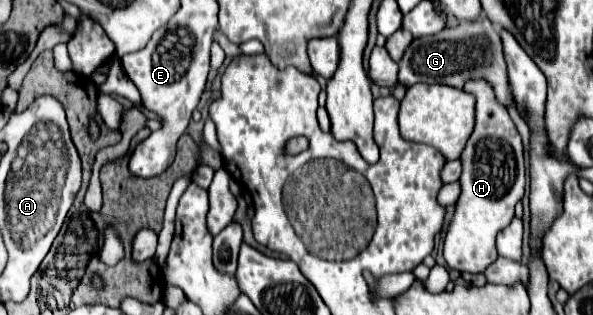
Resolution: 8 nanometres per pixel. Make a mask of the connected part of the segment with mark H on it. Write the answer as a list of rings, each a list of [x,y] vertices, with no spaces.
[[[469,81],[463,87],[475,95],[475,127],[459,157],[461,161],[461,195],[455,203],[455,215],[447,227],[443,255],[451,269],[483,273],[499,253],[495,247],[497,233],[515,217],[515,205],[525,193],[525,157],[521,135],[505,111],[495,101],[493,89],[487,81]]]

